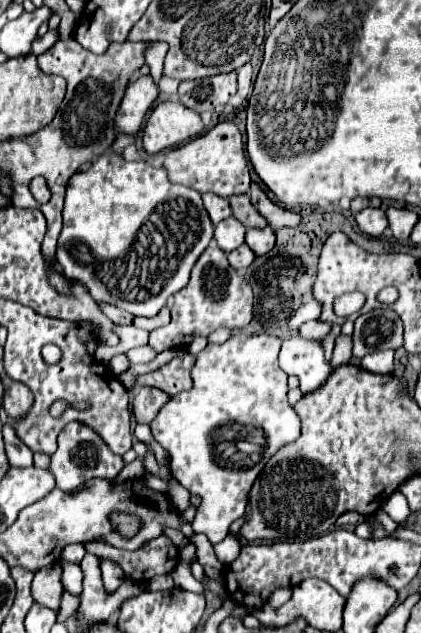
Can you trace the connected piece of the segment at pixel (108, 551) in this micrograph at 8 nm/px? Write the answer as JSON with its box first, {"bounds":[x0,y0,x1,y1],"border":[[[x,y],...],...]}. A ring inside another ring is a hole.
{"bounds":[86,535,180,583],"border":[[[166,535],[148,541],[138,551],[114,549],[114,547],[108,547],[106,543],[96,543],[96,541],[88,543],[86,549],[98,559],[110,559],[118,563],[126,579],[132,579],[138,583],[148,583],[148,579],[156,575],[168,575],[170,571],[174,571],[174,567],[180,561],[178,549],[172,545],[172,541]]]}

